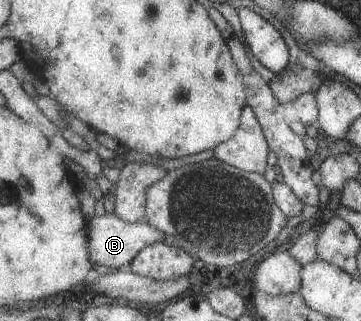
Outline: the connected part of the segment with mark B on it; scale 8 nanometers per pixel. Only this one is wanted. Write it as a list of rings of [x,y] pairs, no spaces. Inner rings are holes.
[[[115,212],[102,216],[94,215],[89,220],[90,261],[95,266],[108,266],[109,268],[125,269],[132,260],[148,245],[162,243],[165,233],[156,229],[149,221],[130,223],[122,219]]]

